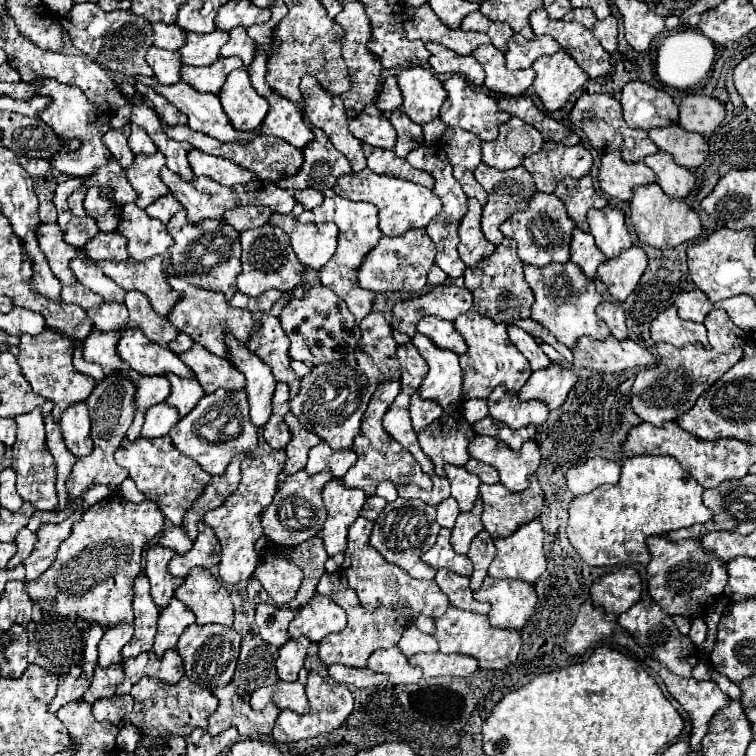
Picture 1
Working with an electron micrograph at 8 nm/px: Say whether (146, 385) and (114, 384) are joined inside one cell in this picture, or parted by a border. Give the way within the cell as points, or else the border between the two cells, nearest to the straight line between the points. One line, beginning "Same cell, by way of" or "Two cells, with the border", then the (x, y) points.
Two cells, with the border (122, 372), (123, 375), (133, 380), (136, 387), (135, 399), (137, 410), (133, 424), (127, 431), (127, 437)

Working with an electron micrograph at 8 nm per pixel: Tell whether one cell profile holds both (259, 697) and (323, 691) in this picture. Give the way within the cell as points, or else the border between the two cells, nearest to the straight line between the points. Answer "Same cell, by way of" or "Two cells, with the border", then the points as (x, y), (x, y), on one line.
Two cells, with the border (281, 711), (285, 709), (290, 709), (296, 711), (298, 714), (308, 714), (308, 712), (310, 712), (310, 705), (307, 699), (305, 685)

